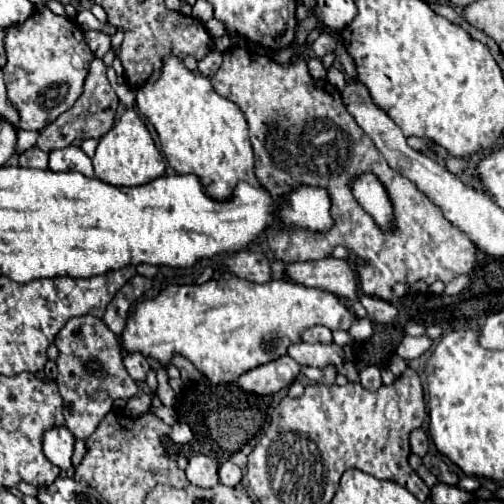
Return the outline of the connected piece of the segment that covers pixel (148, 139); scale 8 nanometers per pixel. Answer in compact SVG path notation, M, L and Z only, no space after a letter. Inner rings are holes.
M107 69L107 77L111 81L111 86L116 92L120 103L126 106L125 113L121 119L115 123L115 127L109 131L109 135L103 135L97 147L97 153L93 157L95 165L95 175L97 179L117 185L117 187L137 187L145 185L157 177L165 175L165 159L155 147L155 141L147 129L147 125L139 119L137 111L133 109L136 98L136 90L131 89L127 84L118 84L117 75L113 69Z

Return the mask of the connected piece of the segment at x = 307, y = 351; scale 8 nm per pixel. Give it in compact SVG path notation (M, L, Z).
M295 343L287 349L287 355L291 355L299 365L309 367L327 367L335 365L341 375L345 375L349 381L357 381L357 368L354 363L345 359L343 347L335 343Z

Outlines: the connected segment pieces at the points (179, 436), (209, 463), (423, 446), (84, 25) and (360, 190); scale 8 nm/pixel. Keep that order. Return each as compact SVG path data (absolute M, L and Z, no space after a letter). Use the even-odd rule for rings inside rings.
M176 422L171 431L171 439L175 443L189 443L193 439L191 427L184 422Z
M205 455L189 457L189 467L185 473L187 473L187 479L197 487L215 487L219 483L217 463Z
M416 429L411 433L411 451L415 453L415 455L425 455L427 453L427 449L429 449L429 437L427 437L427 433L422 429Z
M83 9L83 11L79 11L77 13L77 23L79 23L79 27L85 31L85 29L97 29L97 31L107 31L107 33L115 33L115 27L109 27L109 25L101 25L97 19L95 19L95 15L89 11L89 9Z
M367 173L361 175L359 179L353 181L353 195L357 197L359 205L371 213L371 217L377 221L379 227L387 229L393 223L393 215L391 215L391 203L387 199L387 191L383 189L383 185L377 181L375 175Z

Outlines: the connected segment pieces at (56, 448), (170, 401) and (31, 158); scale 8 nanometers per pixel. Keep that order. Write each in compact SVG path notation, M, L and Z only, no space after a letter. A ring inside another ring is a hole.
M51 427L45 431L43 453L59 469L67 471L71 467L73 447L75 447L75 439L73 439L71 431L67 431L63 427Z
M161 367L157 371L157 381L159 381L159 387L157 387L157 395L161 399L161 403L165 407L175 407L175 401L177 401L177 393L169 387L169 377L167 377L167 371L165 367Z
M31 147L19 155L21 167L35 167L35 169L47 169L47 153L39 147Z

